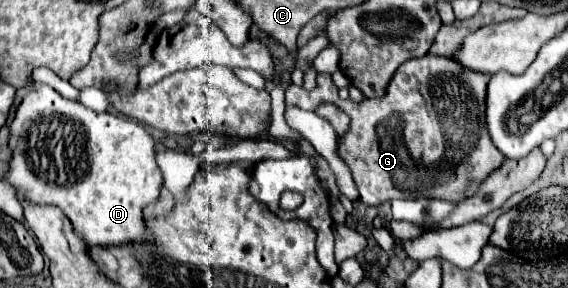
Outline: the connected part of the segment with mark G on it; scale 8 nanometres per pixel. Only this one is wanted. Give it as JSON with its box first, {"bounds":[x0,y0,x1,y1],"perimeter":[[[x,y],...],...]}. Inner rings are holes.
{"bounds":[285,56,505,206],"perimeter":[[[423,56],[405,62],[389,82],[389,90],[383,98],[365,98],[363,102],[341,100],[329,74],[317,76],[317,86],[305,90],[291,84],[285,92],[285,106],[297,106],[301,110],[315,112],[321,104],[335,104],[349,118],[349,130],[339,136],[339,158],[351,170],[361,200],[369,206],[381,206],[395,198],[459,198],[469,176],[487,178],[491,170],[499,168],[505,156],[493,146],[485,128],[485,86],[489,76],[465,70],[451,58]]]}

